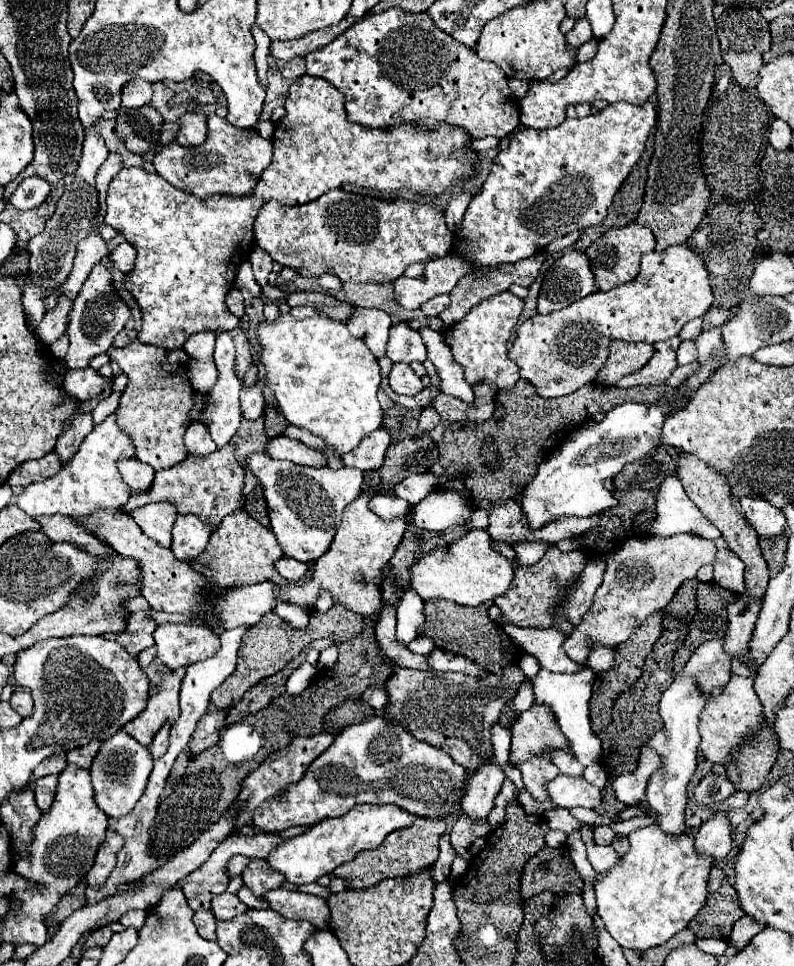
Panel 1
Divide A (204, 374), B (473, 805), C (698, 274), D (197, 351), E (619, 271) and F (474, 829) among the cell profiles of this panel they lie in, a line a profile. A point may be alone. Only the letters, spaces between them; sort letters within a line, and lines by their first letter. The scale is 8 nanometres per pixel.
A D
B
C
E
F

